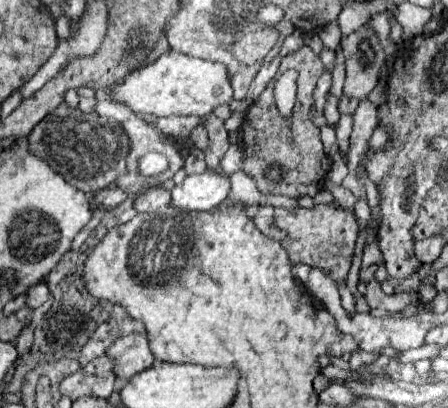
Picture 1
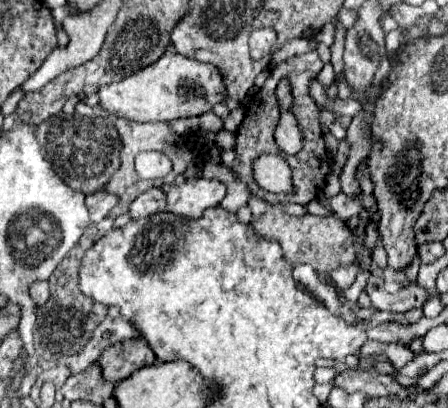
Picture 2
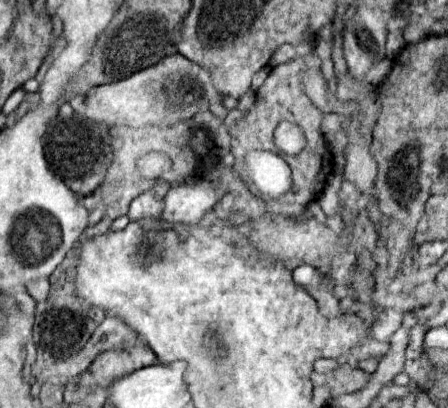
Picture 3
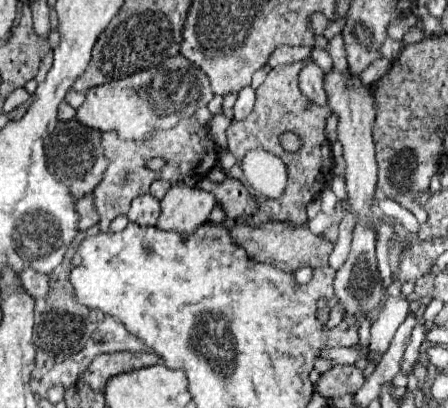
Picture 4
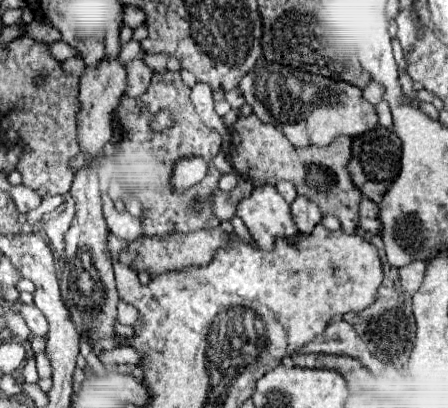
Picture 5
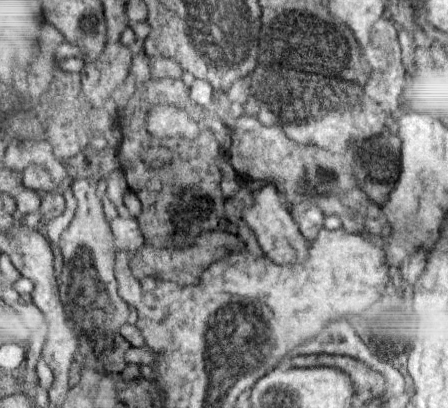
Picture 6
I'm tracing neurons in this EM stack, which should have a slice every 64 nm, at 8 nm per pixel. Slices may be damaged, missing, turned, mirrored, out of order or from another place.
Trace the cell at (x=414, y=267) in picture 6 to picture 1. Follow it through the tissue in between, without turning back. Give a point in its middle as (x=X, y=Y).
(x=38, y=295)

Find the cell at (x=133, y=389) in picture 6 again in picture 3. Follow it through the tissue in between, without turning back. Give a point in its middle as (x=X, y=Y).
(x=346, y=379)

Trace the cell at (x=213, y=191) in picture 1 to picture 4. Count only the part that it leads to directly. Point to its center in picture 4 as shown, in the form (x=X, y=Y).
(x=184, y=210)

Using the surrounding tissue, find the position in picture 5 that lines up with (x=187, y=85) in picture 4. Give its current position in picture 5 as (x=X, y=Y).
(x=260, y=85)

